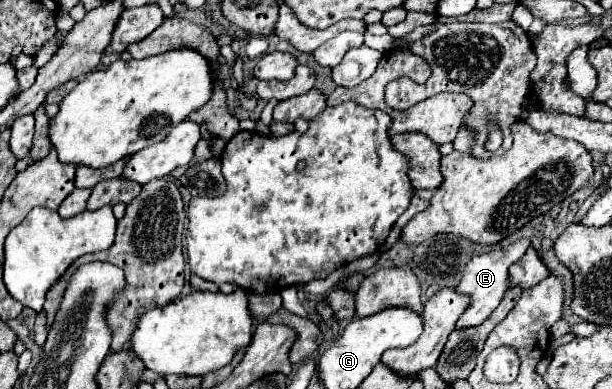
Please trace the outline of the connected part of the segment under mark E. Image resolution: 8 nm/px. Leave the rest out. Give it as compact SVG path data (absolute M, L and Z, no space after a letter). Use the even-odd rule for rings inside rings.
M515 242L513 246L505 248L505 250L491 250L491 252L485 252L485 254L479 254L479 256L473 256L469 260L469 264L465 266L465 272L463 272L463 278L461 282L457 284L457 292L459 294L467 294L469 296L469 306L467 310L461 314L461 318L457 320L457 326L455 330L463 330L463 328L469 328L469 326L479 326L483 324L489 314L499 306L505 290L507 290L507 274L509 274L509 266L513 262L517 262L525 250L529 248L529 242Z

